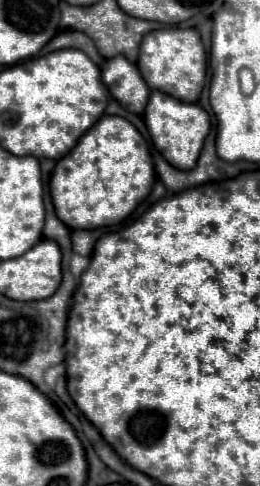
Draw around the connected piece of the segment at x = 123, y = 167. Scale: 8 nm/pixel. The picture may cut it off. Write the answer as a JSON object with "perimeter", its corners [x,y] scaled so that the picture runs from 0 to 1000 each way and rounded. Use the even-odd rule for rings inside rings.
{"perimeter":[[[396,239],[342,272],[327,272],[327,280],[312,280],[296,300],[219,333],[188,387],[212,436],[250,465],[265,465],[273,473],[365,473],[481,453],[565,407],[588,374],[596,374],[588,333],[573,321],[565,292],[535,276],[535,267],[465,239]]]}

